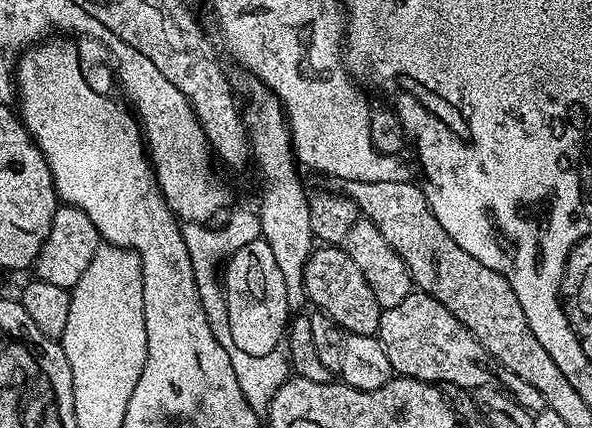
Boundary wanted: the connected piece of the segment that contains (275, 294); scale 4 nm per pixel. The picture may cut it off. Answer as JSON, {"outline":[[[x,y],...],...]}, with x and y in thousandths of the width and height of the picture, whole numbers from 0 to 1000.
{"outline":[[[443,556],[426,558],[387,598],[377,624],[377,668],[383,703],[383,741],[390,750],[390,787],[404,815],[426,832],[456,829],[476,808],[492,752],[485,713],[485,666],[471,619],[465,619],[465,591]]]}

